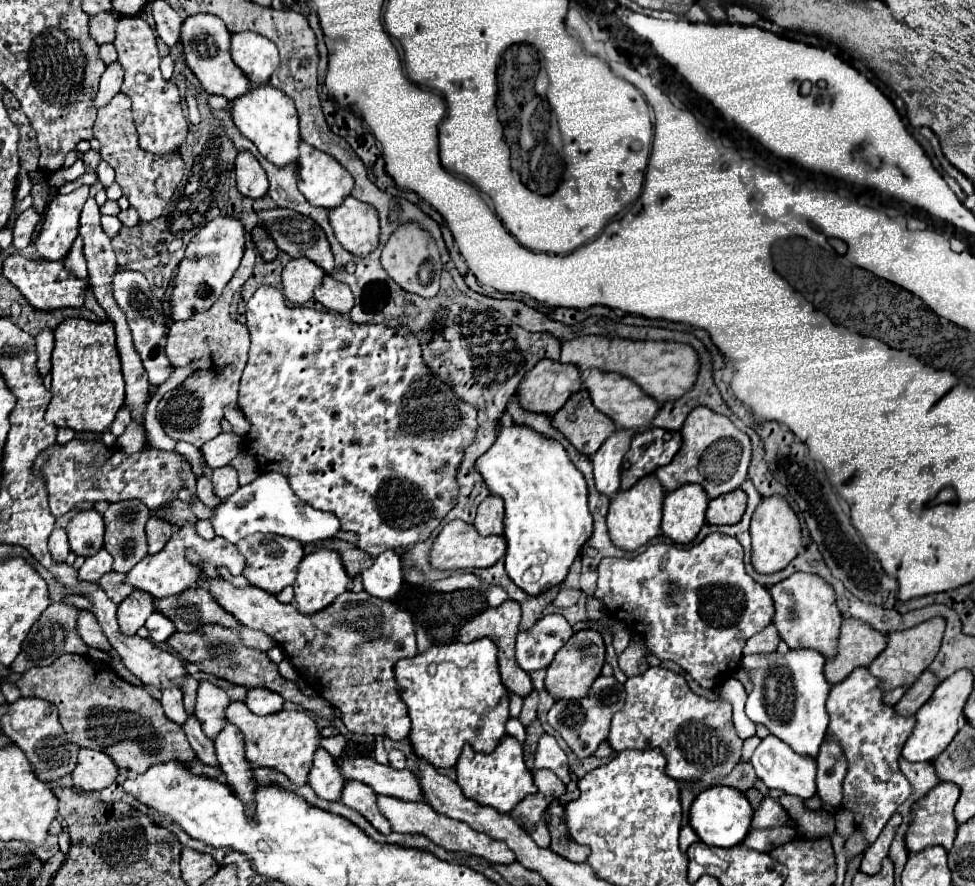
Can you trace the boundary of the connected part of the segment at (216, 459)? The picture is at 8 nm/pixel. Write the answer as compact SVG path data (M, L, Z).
M221 433L201 447L201 453L205 455L205 461L211 469L229 465L229 461L241 451L243 451L243 439L237 433Z

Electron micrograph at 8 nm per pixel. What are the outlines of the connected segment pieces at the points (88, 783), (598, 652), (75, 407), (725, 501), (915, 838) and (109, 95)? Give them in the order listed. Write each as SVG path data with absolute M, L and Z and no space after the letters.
M81 749L73 771L73 783L83 791L101 791L117 779L119 771L113 759L103 751Z
M595 629L577 631L565 643L565 647L555 655L553 663L549 665L547 677L545 677L545 687L555 699L575 699L575 697L587 695L589 687L599 677L603 663L605 663L605 643L603 643L601 633Z
M85 319L63 321L55 329L51 377L53 399L45 413L47 423L81 433L109 431L117 411L125 401L125 381L121 375L113 325L109 321L93 323Z
M737 489L729 495L721 495L709 503L707 509L707 521L715 525L733 525L739 523L747 505L747 495Z
M937 783L925 797L921 797L913 805L913 815L911 815L911 825L905 835L905 847L911 853L919 853L929 845L941 845L947 851L953 847L955 835L957 835L957 821L953 817L953 807L959 799L959 787L953 783Z
M113 63L107 67L107 71L103 73L101 77L101 85L99 85L99 91L97 91L97 101L95 101L95 107L103 107L107 105L121 89L121 83L123 83L123 69L119 67L119 63Z

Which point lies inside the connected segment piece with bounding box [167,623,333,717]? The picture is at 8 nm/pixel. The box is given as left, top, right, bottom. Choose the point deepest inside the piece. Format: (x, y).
(216, 650)

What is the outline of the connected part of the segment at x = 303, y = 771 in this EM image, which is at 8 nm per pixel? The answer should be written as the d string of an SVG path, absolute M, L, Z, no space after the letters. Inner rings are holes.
M231 703L227 707L227 721L237 725L245 735L245 753L253 767L269 767L283 775L295 785L307 785L309 771L313 767L313 755L319 749L321 733L315 719L305 711L281 711L281 715L257 717L245 703Z

